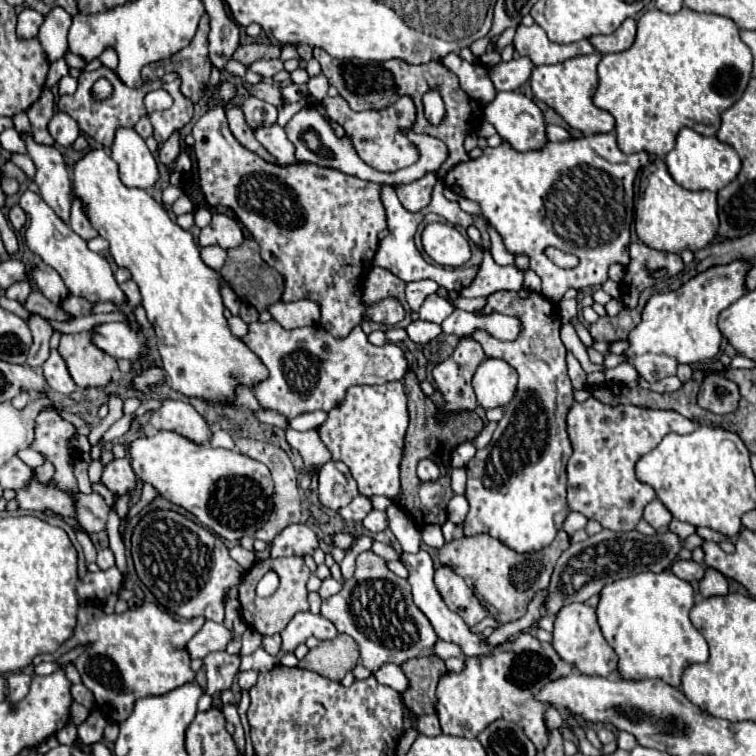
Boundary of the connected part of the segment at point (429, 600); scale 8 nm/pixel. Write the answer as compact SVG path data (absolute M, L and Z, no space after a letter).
M427 551L401 553L401 563L403 563L403 565L407 567L407 571L409 571L407 581L409 581L411 587L413 587L415 605L417 605L417 607L425 613L425 617L431 621L431 625L433 625L433 629L437 631L439 639L461 645L463 653L469 655L469 657L471 657L471 655L487 655L487 653L493 651L493 647L489 647L489 645L483 643L483 633L471 633L469 627L463 623L463 619L461 619L457 613L449 611L449 607L447 607L445 601L441 599L441 595L439 595L439 591L437 591L437 587L435 587L435 583L433 583L433 561L431 561L431 557L429 557Z

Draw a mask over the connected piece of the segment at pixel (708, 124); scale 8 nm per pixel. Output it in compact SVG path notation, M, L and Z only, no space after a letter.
M687 7L675 15L649 9L637 21L637 39L633 47L621 53L603 55L599 63L599 87L593 103L615 117L615 133L623 153L631 155L645 149L651 155L665 157L675 147L675 137L683 127L691 127L701 135L715 135L719 131L721 113L743 95L751 79L751 65L751 51L739 39L739 29L735 31L731 19L697 13Z

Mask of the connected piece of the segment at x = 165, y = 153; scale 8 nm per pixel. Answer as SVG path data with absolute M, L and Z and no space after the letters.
M175 131L175 133L171 133L171 137L169 137L169 139L161 145L161 149L159 149L161 163L171 165L179 153L181 153L181 133Z

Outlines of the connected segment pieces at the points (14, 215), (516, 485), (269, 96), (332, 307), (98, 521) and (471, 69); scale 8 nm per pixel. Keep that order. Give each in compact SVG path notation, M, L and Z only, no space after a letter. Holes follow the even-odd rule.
M13 205L11 211L9 211L9 221L11 221L11 225L15 229L21 229L25 225L25 221L27 221L27 215L23 213L23 209L19 205Z
M521 289L521 291L495 291L487 297L487 303L481 311L481 315L489 313L503 313L517 317L521 321L521 331L515 341L499 341L487 331L477 329L471 333L471 339L475 339L487 357L499 357L505 359L511 367L519 373L519 385L513 401L505 407L503 419L497 423L497 429L493 433L493 439L489 441L487 449L477 451L477 455L467 463L467 499L469 499L469 513L463 523L463 533L467 537L487 533L507 547L515 549L517 553L535 553L543 547L547 547L557 531L561 529L569 507L567 507L567 465L573 449L567 429L565 429L565 415L573 401L573 387L567 377L567 365L565 355L567 349L561 343L559 329L561 329L561 317L557 311L557 305L553 305L547 297L541 293ZM557 415L563 415L563 425L557 423Z
M243 81L245 89L249 91L249 95L255 95L267 103L273 103L277 107L281 107L281 93L279 93L279 87L277 85L271 85L271 83L257 83L257 85L249 85L247 81Z
M221 107L207 111L193 125L193 137L193 149L205 199L211 205L229 207L237 215L237 219L251 231L253 239L261 247L263 261L269 267L277 269L285 279L285 291L281 301L311 299L319 303L319 325L323 325L323 329L327 329L333 337L347 337L347 333L351 333L351 329L355 325L361 325L363 321L375 321L385 327L393 327L403 321L405 311L403 305L395 301L395 297L387 297L371 305L361 301L365 273L373 265L373 257L379 245L377 235L387 227L385 207L381 203L381 185L311 163L267 163L243 145L239 145L239 141L229 131L225 109Z
M81 491L71 493L71 497L75 497L75 521L79 529L89 535L103 531L109 513L109 507L103 497L97 493L83 495Z
M449 53L441 59L441 63L459 77L463 91L467 91L471 99L479 101L481 105L487 105L487 101L495 97L497 89L493 87L493 81L489 79L485 65L467 63L457 53Z

